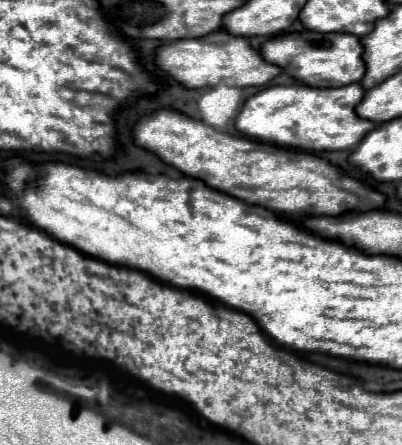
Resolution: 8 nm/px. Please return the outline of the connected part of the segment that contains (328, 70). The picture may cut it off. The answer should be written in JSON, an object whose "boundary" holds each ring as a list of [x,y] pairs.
{"boundary":[[[283,33],[263,43],[261,55],[265,55],[265,61],[283,67],[285,73],[311,87],[343,87],[359,83],[365,77],[361,37],[347,33]]]}

